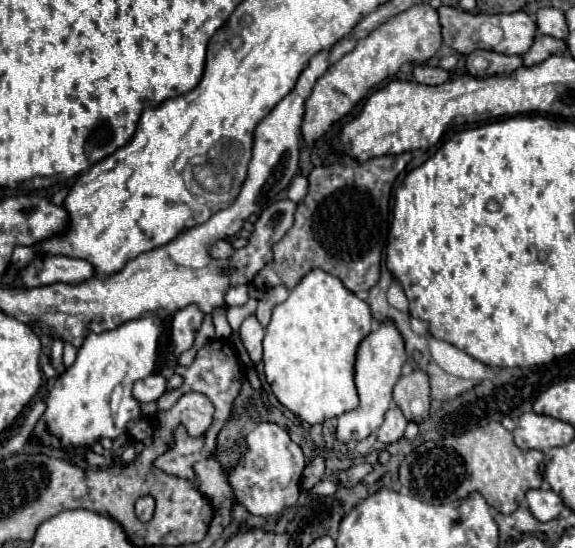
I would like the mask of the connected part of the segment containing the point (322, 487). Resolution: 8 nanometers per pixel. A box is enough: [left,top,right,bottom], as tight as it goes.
[306,479,342,496]

